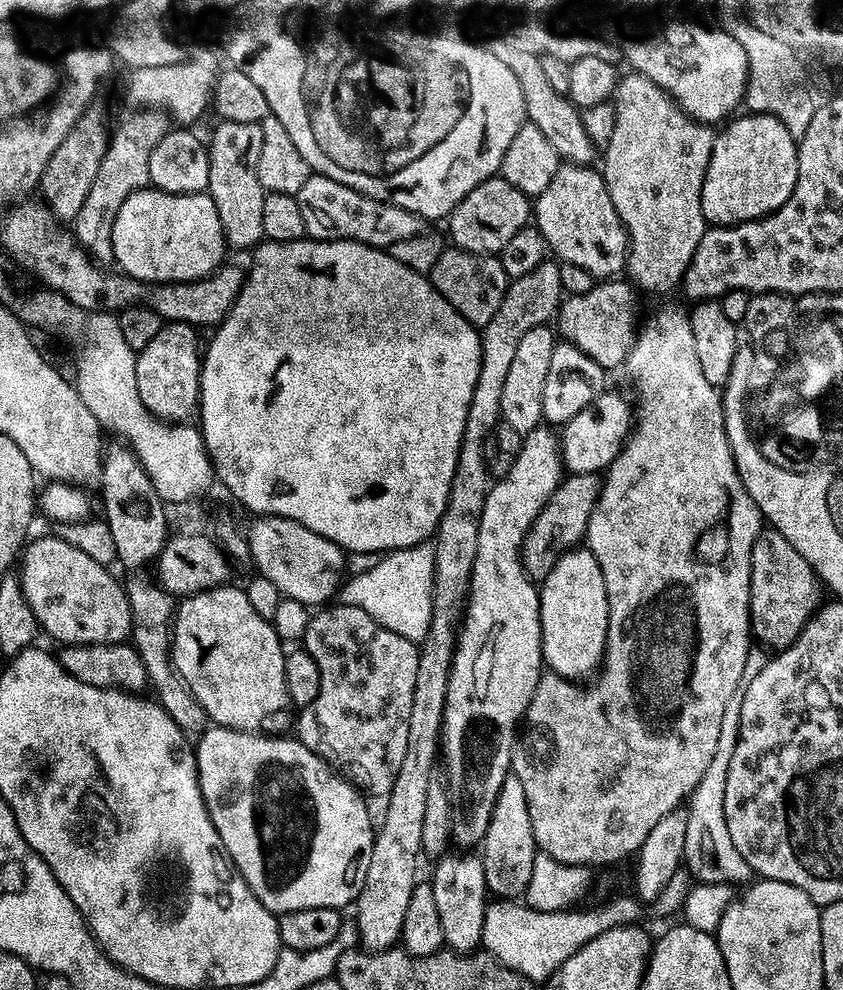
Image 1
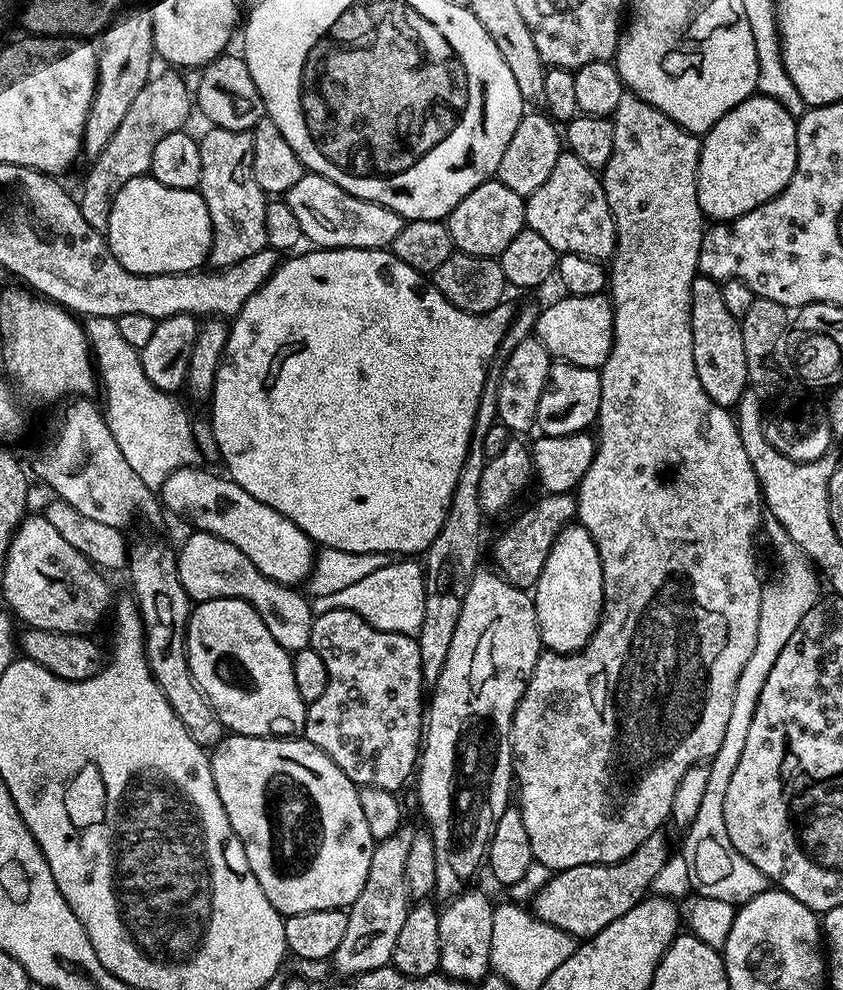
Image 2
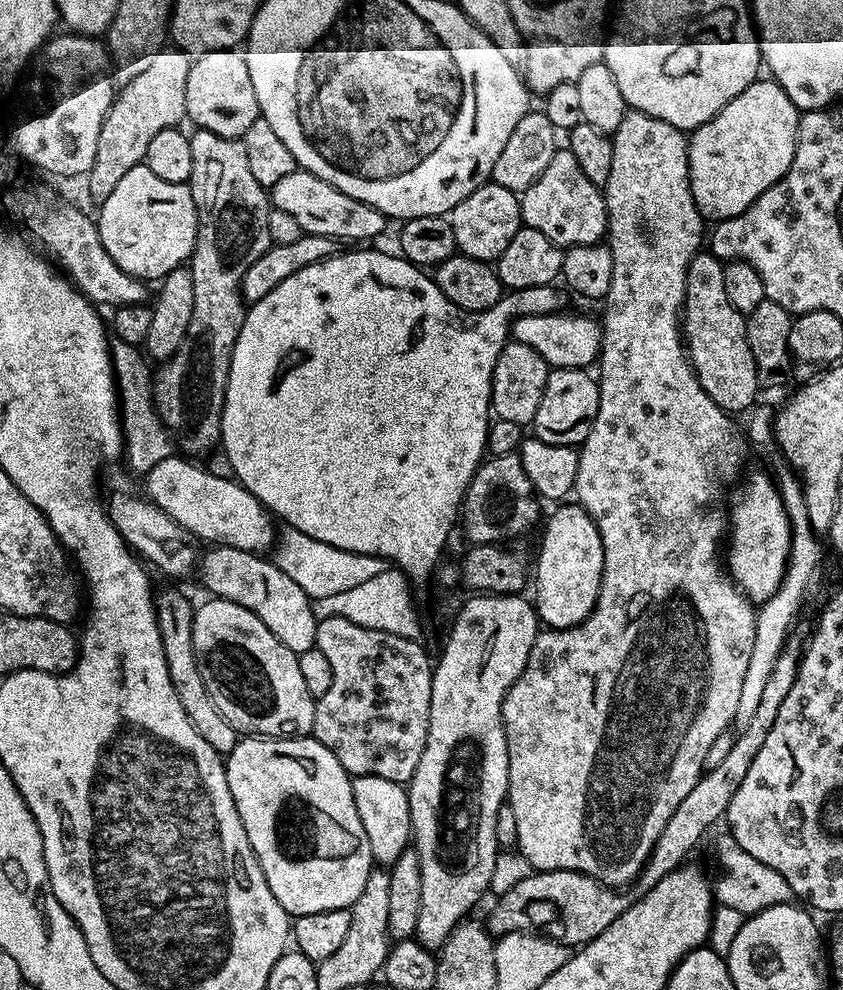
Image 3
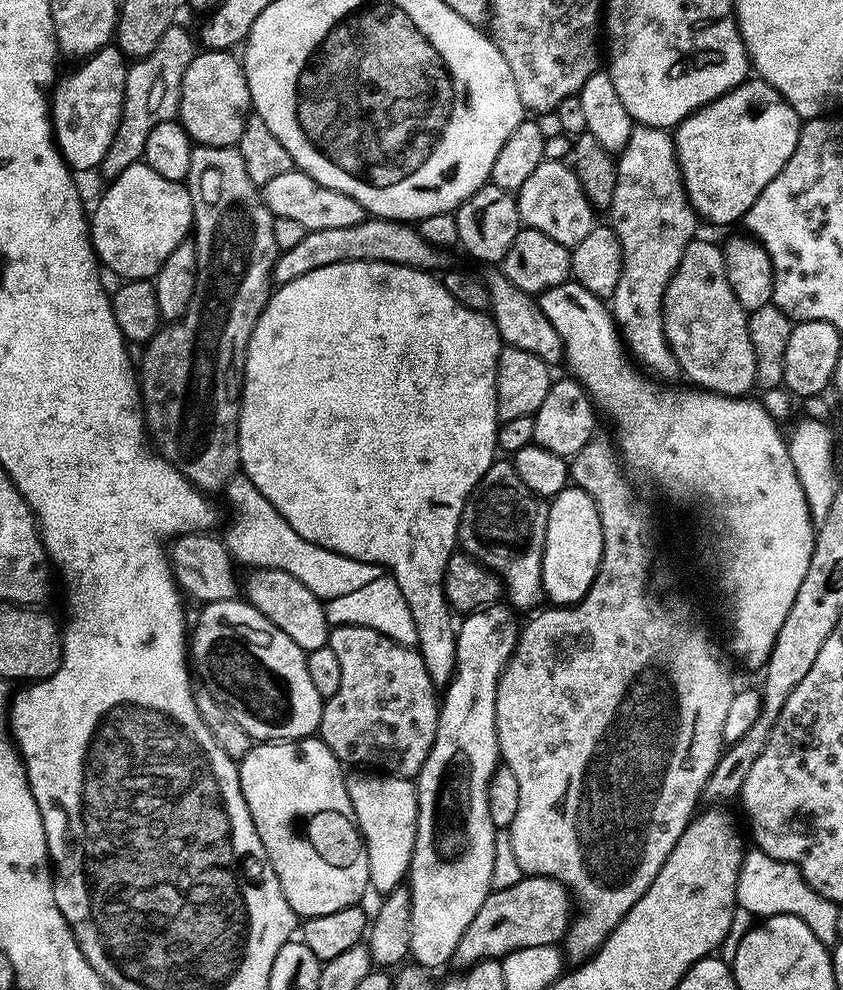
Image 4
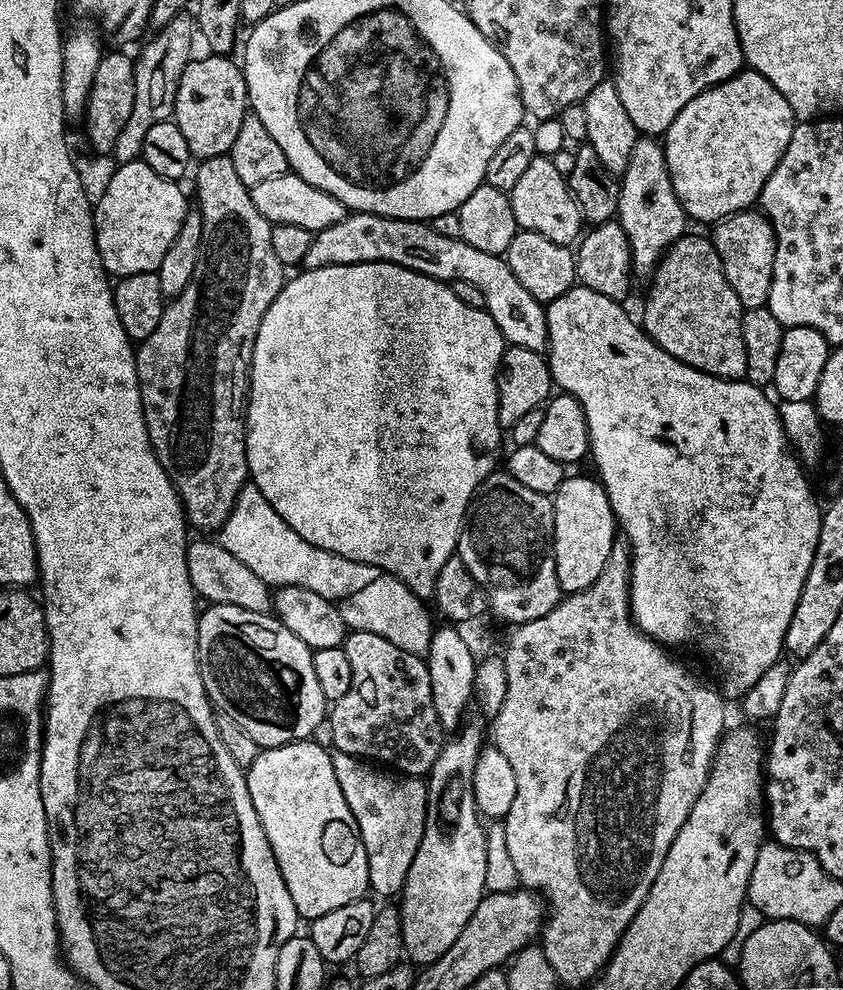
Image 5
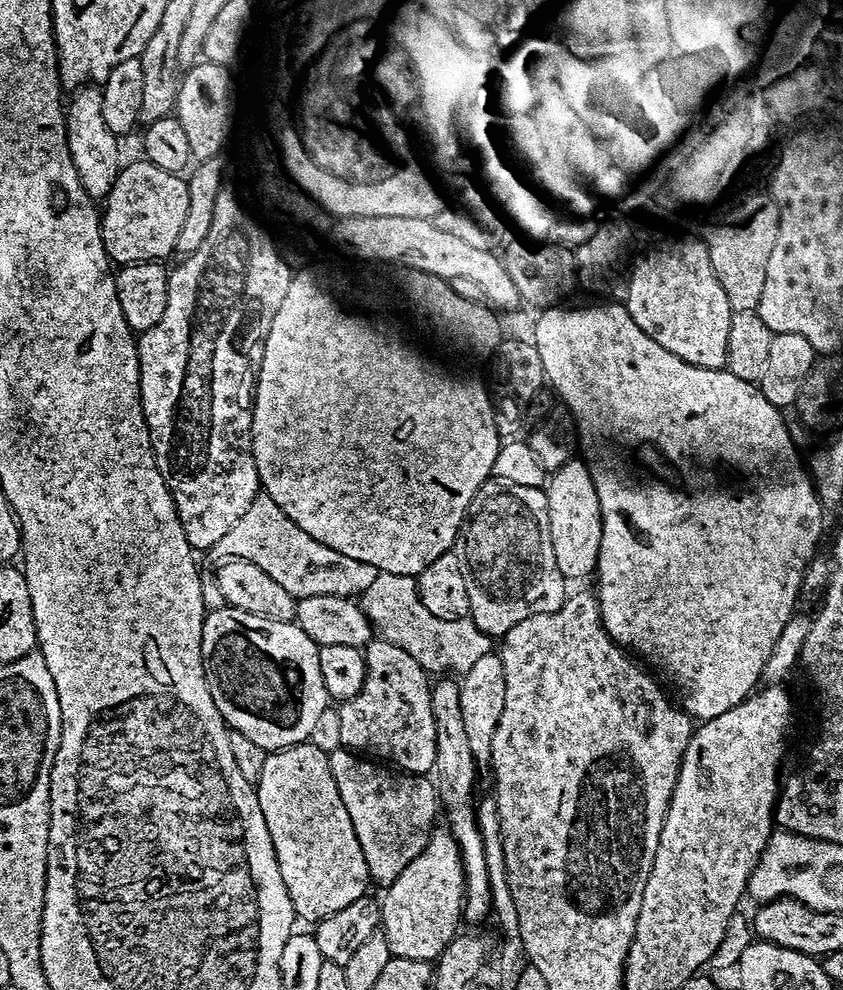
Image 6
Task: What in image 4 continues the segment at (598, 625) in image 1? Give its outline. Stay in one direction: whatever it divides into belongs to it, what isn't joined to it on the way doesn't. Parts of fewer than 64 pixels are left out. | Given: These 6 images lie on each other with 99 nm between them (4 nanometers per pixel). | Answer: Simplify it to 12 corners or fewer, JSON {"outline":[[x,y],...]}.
{"outline":[[586,490],[548,504],[543,595],[576,604],[602,558],[602,522]]}

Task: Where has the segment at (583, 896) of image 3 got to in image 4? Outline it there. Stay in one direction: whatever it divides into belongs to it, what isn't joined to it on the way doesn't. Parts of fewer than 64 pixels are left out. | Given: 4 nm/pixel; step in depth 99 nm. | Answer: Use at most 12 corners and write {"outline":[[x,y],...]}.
{"outline":[[525,876],[489,892],[451,958],[463,970],[559,945],[567,888]]}

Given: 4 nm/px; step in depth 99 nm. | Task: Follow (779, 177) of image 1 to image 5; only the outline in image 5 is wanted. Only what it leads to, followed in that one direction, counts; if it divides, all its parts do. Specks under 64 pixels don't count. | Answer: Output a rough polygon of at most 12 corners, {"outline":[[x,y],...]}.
{"outline":[[765,76],[697,92],[662,136],[693,221],[759,201],[796,127]]}

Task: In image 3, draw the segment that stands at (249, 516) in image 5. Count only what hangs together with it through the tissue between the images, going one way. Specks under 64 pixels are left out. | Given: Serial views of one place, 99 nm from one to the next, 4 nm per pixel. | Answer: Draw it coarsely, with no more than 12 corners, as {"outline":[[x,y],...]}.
{"outline":[[281,529],[274,563],[312,600],[342,594],[390,566]]}

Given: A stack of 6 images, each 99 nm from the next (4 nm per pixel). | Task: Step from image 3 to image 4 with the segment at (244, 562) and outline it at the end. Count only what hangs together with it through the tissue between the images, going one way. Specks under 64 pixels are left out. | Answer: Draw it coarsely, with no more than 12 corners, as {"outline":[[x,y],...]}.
{"outline":[[273,568],[251,575],[247,603],[305,653],[327,645],[324,604]]}

